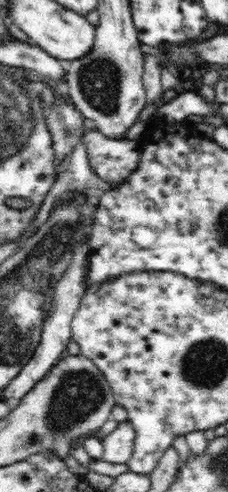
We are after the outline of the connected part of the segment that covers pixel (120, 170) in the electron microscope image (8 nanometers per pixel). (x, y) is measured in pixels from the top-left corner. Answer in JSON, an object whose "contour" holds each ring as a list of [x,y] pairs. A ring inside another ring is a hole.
{"contour":[[[87,129],[81,140],[86,145],[93,172],[110,184],[122,184],[136,170],[140,162],[140,142],[129,139],[111,139],[98,130]]]}

